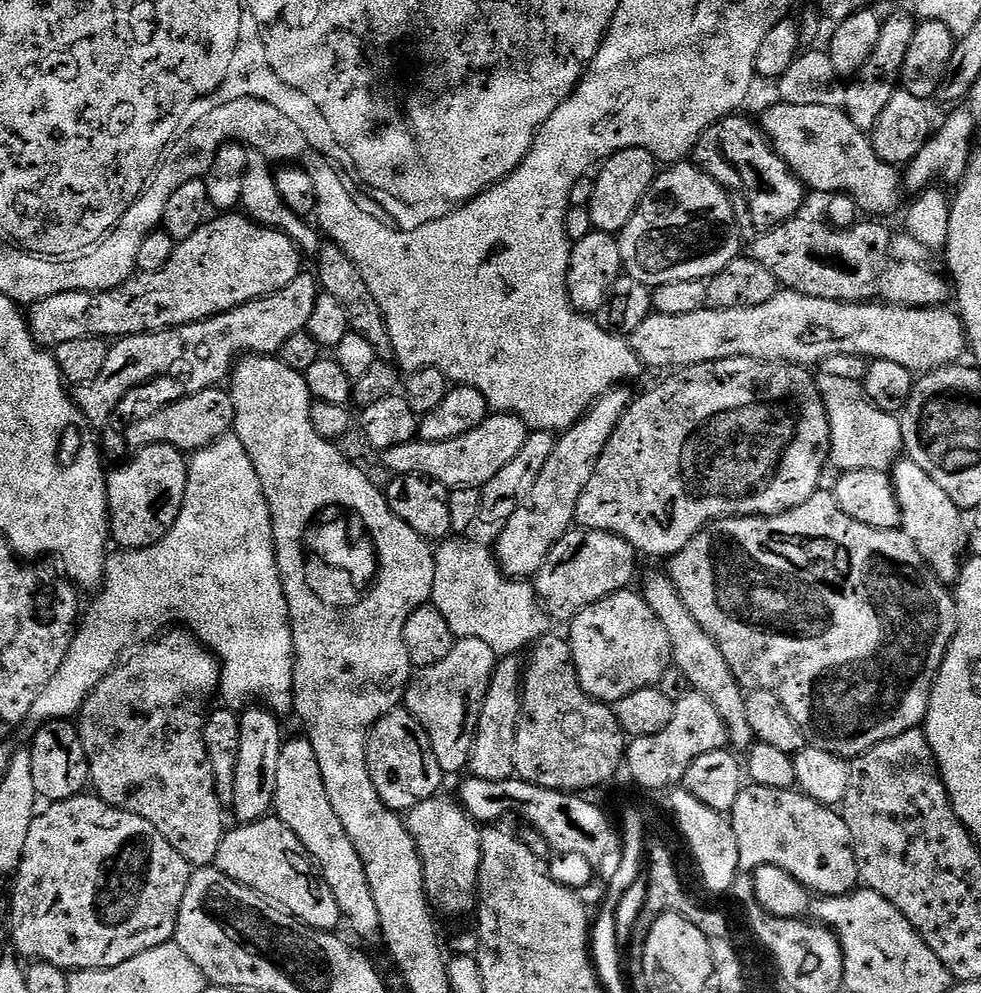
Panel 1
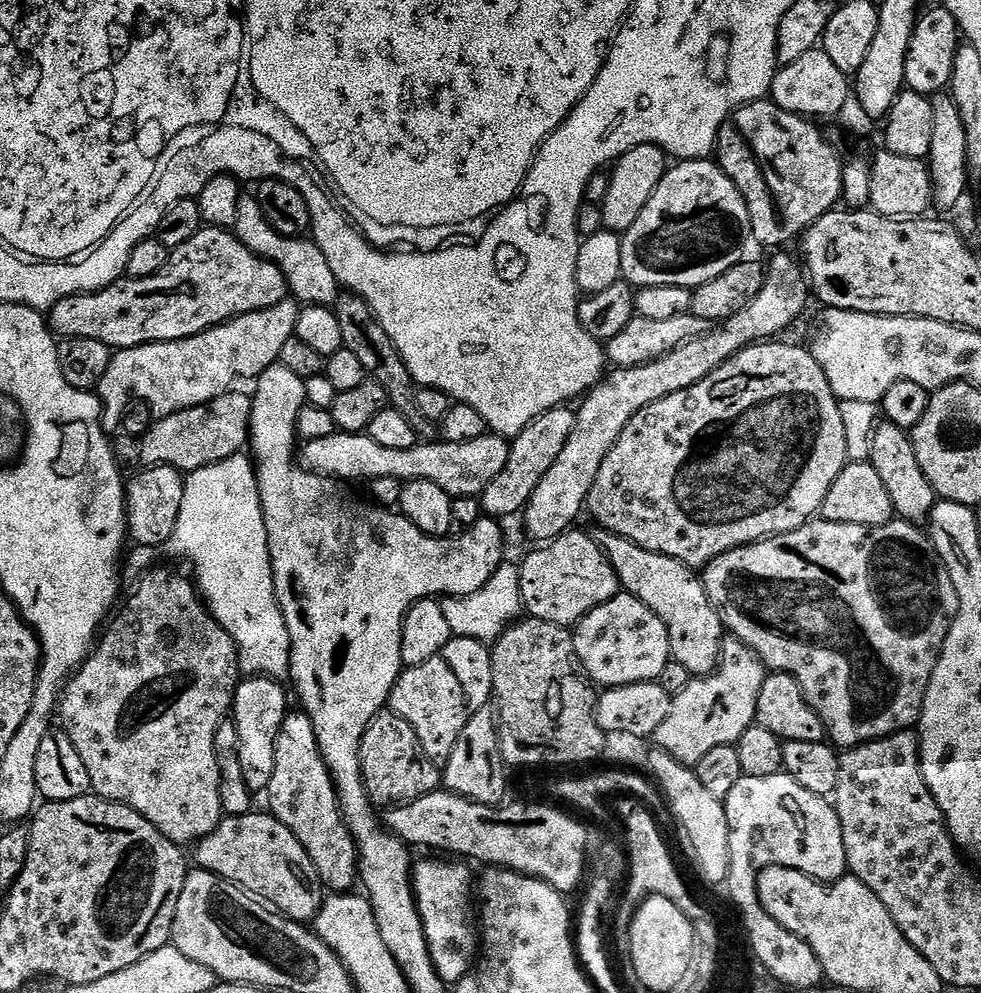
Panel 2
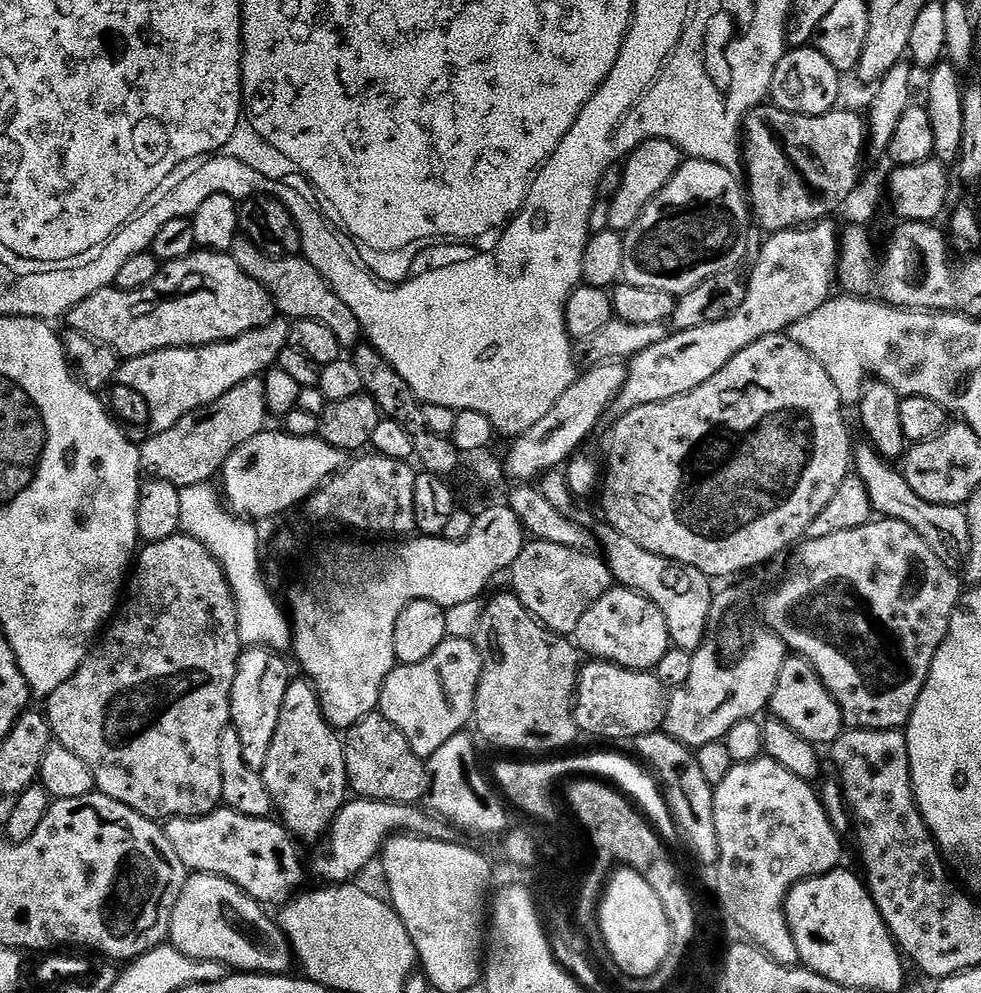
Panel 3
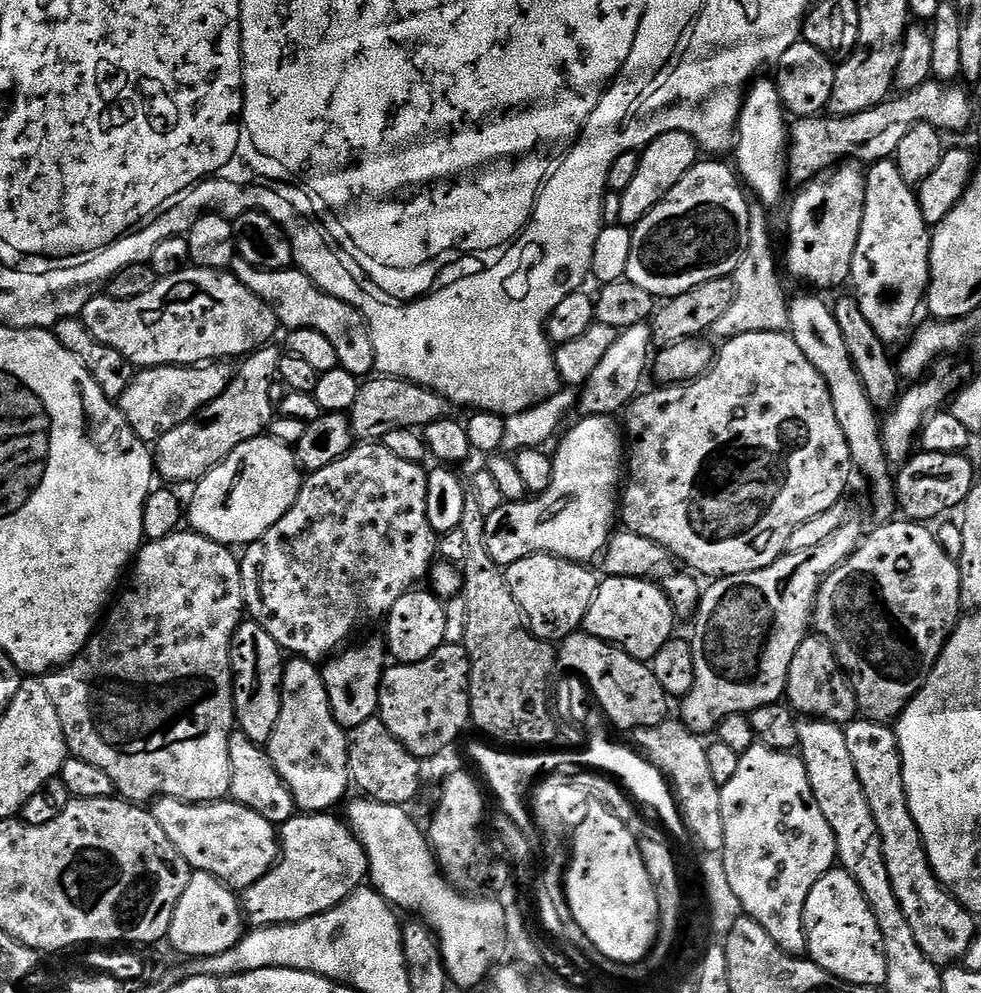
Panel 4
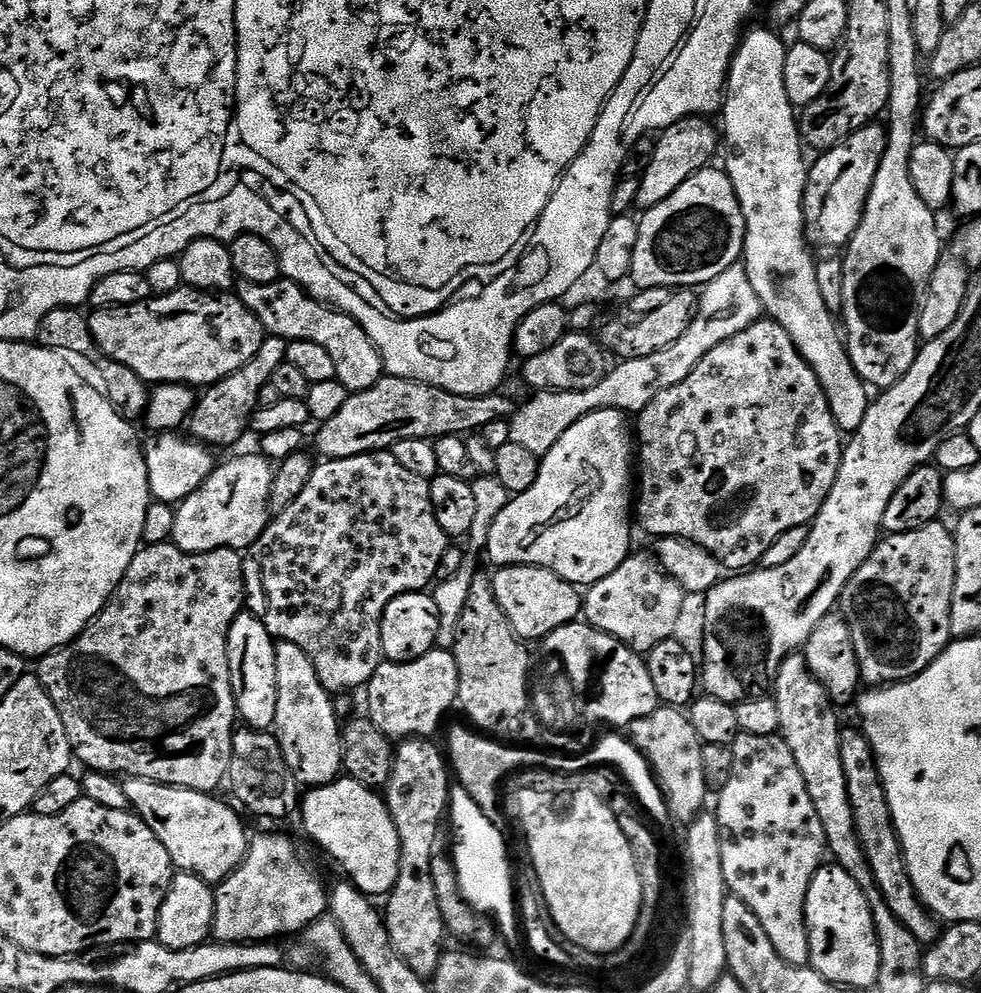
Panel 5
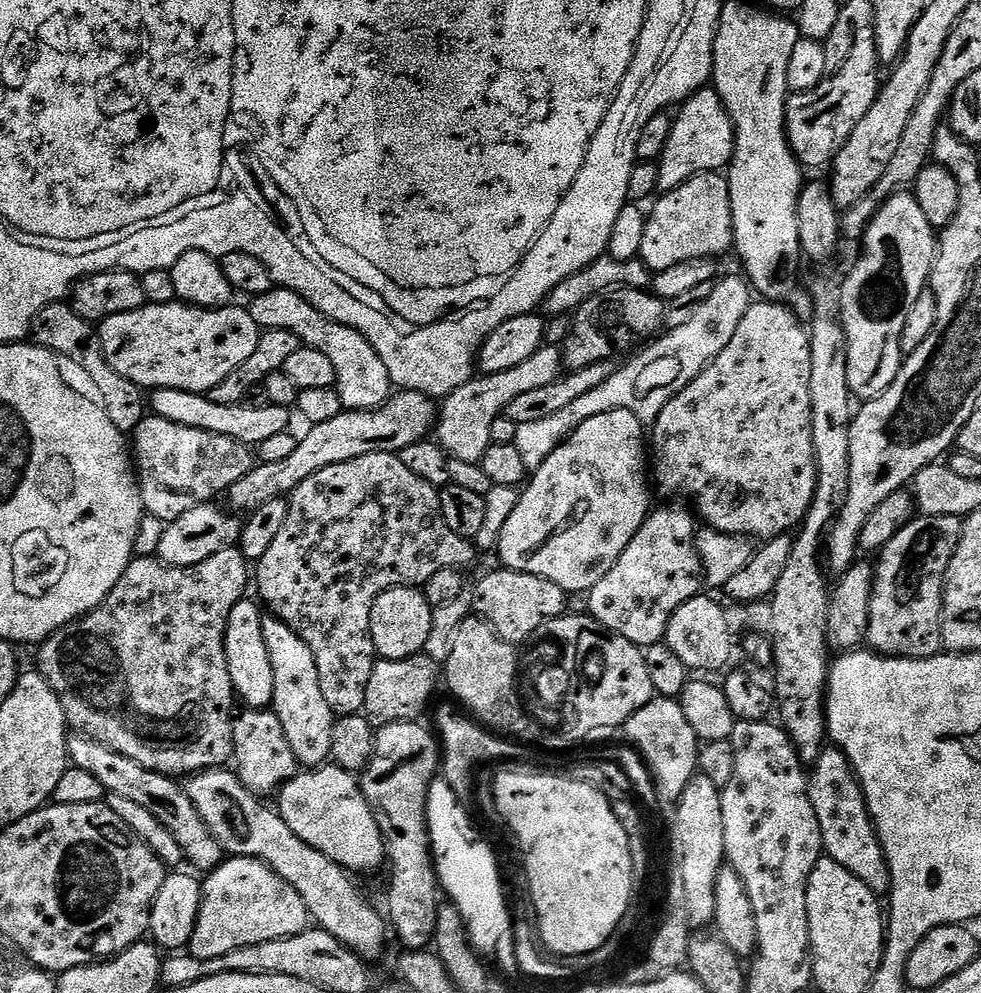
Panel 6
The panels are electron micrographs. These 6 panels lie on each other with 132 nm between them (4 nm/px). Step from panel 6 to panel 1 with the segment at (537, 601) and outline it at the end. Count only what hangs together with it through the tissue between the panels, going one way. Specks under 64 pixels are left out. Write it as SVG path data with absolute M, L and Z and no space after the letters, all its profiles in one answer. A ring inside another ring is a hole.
M577 527L575 530L569 530L556 543L554 550L546 554L546 562L542 562L534 577L536 596L553 621L571 622L582 610L586 610L586 606L594 606L594 602L610 594L625 591L631 585L628 583L636 576L636 560L638 561L638 553L634 546L630 546L630 542L602 530Z

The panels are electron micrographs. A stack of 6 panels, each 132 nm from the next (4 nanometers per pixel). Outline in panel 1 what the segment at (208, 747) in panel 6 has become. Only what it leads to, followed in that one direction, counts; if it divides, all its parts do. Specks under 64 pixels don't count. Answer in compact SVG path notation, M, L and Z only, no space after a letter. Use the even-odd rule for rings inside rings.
M169 630L147 644L139 645L132 655L121 659L105 674L80 708L78 727L88 755L91 787L95 795L112 808L146 818L146 822L150 822L150 826L154 826L154 830L158 830L158 834L162 834L193 869L215 865L218 846L222 846L226 831L226 808L216 793L214 770L204 744L204 703L208 696L217 695L220 665L187 630Z

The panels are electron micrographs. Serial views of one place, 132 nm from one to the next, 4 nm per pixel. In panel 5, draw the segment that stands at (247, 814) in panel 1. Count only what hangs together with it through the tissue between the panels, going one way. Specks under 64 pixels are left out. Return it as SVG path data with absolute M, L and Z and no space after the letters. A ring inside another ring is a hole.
M244 610L234 618L228 631L230 682L236 691L236 714L247 727L268 730L275 725L278 710L277 641L251 612Z

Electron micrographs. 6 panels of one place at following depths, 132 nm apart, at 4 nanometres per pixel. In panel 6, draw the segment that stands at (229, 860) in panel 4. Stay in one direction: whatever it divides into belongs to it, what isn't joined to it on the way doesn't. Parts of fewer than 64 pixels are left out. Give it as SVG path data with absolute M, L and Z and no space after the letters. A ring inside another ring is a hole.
M73 735L69 739L68 759L71 767L81 768L94 774L94 778L102 782L105 793L113 792L122 798L130 798L130 802L150 810L150 814L154 814L154 818L158 818L158 822L162 822L165 830L178 842L178 846L184 852L184 860L192 863L191 867L197 873L210 873L225 859L226 853L220 849L218 842L210 834L198 812L194 810L194 804L190 802L187 791L181 785L179 788L176 785L179 783L173 777L163 776L154 770L146 770L138 766L138 762L85 736Z

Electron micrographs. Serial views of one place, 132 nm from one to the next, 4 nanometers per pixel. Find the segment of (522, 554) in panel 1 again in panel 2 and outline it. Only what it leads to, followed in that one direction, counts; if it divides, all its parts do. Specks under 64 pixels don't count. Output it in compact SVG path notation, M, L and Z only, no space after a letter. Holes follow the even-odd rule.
M784 250L777 251L773 255L776 257L770 262L767 261L764 288L737 316L724 321L722 326L713 327L703 336L696 337L695 340L688 340L670 354L666 354L654 362L633 368L612 368L604 379L599 384L595 384L579 401L578 407L575 409L574 430L570 430L570 438L566 438L566 446L562 446L562 454L558 454L554 466L550 466L550 470L546 470L542 482L538 482L538 490L534 490L528 507L522 513L524 528L534 539L540 540L536 542L558 539L562 533L569 531L575 525L572 523L579 518L580 512L582 516L588 502L590 486L594 486L594 478L598 478L598 470L602 470L602 462L606 462L606 454L610 454L614 442L618 442L622 430L626 430L626 422L630 422L630 418L634 418L634 414L638 414L638 410L650 406L650 402L658 402L678 390L686 390L690 386L702 382L702 378L706 378L714 370L718 370L718 366L722 366L731 356L739 354L743 348L779 337L776 336L779 332L786 331L803 314L804 307L807 306L808 300L810 301L810 281L801 261L797 257L795 260L794 257L787 256L786 253L787 251Z

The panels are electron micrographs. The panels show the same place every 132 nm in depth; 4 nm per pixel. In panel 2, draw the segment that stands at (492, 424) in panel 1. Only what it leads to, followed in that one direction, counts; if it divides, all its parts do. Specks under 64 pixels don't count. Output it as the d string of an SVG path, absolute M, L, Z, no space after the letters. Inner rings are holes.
M336 431L330 438L318 438L317 440L307 441L302 448L302 464L309 472L315 472L317 476L327 476L337 482L348 482L344 480L365 480L365 482L371 482L378 478L394 478L401 482L425 480L426 482L434 482L434 486L442 486L442 490L446 490L446 494L453 498L457 496L479 497L480 493L486 490L486 486L490 486L490 482L494 482L494 478L498 478L499 472L502 471L502 466L506 466L508 445L509 441L505 437L485 434L482 438L474 438L474 442L450 442L449 440L444 440L443 442L418 442L410 450L389 450L386 446L378 446L378 442L374 442L374 438L370 438L367 434Z

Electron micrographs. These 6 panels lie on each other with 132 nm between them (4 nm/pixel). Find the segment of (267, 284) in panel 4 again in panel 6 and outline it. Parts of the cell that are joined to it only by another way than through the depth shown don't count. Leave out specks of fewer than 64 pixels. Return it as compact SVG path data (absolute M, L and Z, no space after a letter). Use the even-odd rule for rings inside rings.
M274 286L266 294L251 297L247 310L262 330L269 332L286 330L297 336L301 345L322 350L322 354L330 358L336 375L335 390L338 398L342 398L342 406L345 410L369 412L383 406L389 396L393 395L394 385L390 374L382 358L378 358L374 346L370 346L368 339L358 330L331 320L294 290Z

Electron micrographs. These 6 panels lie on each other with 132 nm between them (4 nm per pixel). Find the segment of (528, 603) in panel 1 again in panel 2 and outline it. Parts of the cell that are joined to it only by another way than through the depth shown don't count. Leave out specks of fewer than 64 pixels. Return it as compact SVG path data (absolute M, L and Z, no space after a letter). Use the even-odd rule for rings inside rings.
M505 562L493 574L490 582L482 586L482 590L465 596L441 599L440 605L442 614L446 614L446 622L450 622L453 637L465 636L471 640L495 642L508 629L509 624L516 623L524 607L520 589L520 569L515 563Z

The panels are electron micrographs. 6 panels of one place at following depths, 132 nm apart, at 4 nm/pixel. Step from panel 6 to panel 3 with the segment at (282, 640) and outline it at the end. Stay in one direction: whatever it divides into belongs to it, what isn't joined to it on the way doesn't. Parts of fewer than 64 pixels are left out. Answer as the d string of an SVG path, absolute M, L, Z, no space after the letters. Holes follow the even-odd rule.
M299 679L289 683L282 702L278 730L274 730L274 742L270 742L270 754L266 754L262 769L264 789L270 794L278 816L280 812L284 827L297 841L323 841L350 792L344 741L324 716L316 689L307 679Z

